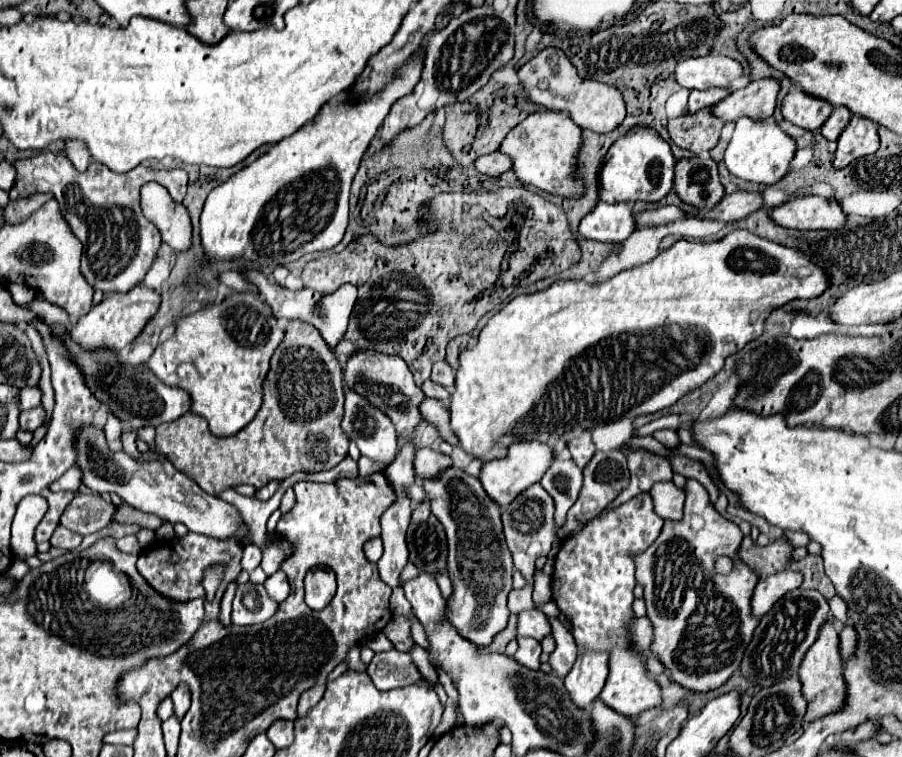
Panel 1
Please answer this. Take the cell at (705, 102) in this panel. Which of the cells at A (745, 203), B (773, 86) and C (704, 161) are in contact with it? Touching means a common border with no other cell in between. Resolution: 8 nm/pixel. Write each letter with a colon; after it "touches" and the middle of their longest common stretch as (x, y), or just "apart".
A: apart
B: touches (719, 101)
C: apart

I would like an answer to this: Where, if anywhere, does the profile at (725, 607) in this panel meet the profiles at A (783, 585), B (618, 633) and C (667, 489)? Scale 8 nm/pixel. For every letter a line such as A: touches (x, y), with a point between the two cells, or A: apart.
A: touches (751, 603)
B: touches (643, 551)
C: touches (682, 511)

